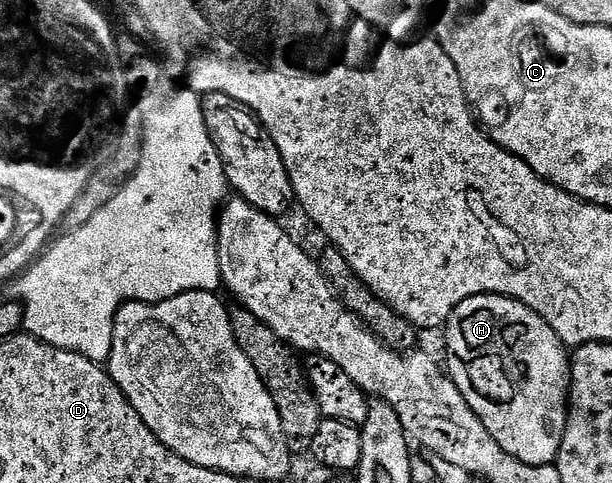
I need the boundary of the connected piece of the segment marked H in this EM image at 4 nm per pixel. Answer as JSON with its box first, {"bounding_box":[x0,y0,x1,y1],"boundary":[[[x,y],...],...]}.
{"bounding_box":[443,293,571,466],"boundary":[[[484,293],[483,295],[475,295],[471,299],[463,299],[463,303],[459,303],[459,307],[455,307],[455,311],[445,322],[443,332],[445,332],[444,368],[447,370],[450,379],[455,383],[455,387],[459,387],[463,399],[467,399],[467,403],[473,408],[475,415],[487,427],[490,435],[496,439],[498,447],[504,453],[509,454],[510,457],[522,461],[524,465],[552,466],[556,462],[557,452],[565,434],[565,424],[569,418],[569,367],[571,364],[567,346],[555,335],[553,328],[535,311],[531,311],[526,305],[516,301],[515,298]]]}

